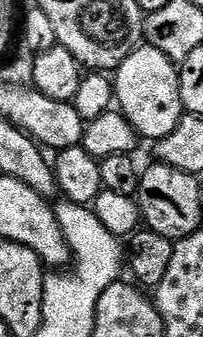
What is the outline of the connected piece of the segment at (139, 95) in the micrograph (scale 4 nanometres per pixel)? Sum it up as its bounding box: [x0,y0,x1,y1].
[112,44,183,143]

